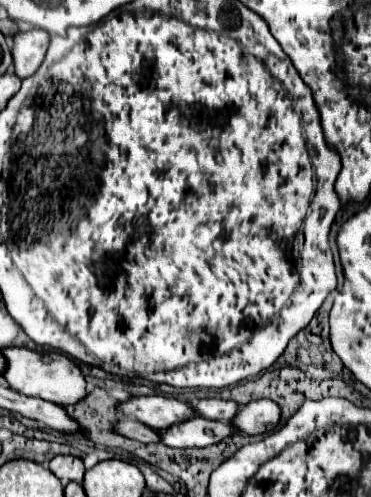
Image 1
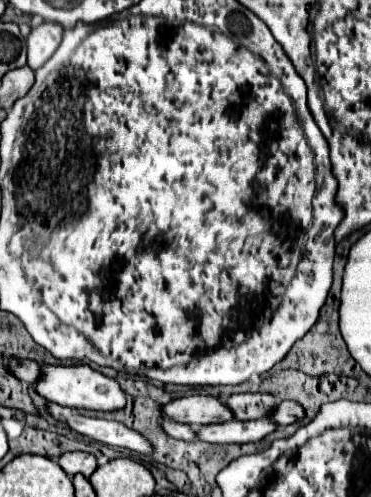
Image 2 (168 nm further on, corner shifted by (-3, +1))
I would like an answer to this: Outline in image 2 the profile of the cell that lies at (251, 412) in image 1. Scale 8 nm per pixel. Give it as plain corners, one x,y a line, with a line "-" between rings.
289,400
289,402
281,402
281,404
273,410
271,418
273,418
279,426
287,426
287,424
293,424
293,422
303,420
303,418
305,418
305,412
303,412
303,406
301,406
301,404
295,404
295,402

